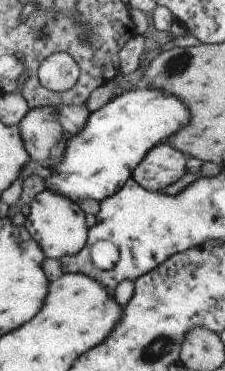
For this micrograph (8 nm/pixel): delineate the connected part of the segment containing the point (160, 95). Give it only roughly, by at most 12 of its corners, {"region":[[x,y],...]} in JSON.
{"region":[[138,85],[90,114],[47,189],[100,203],[189,126],[175,94]]}

